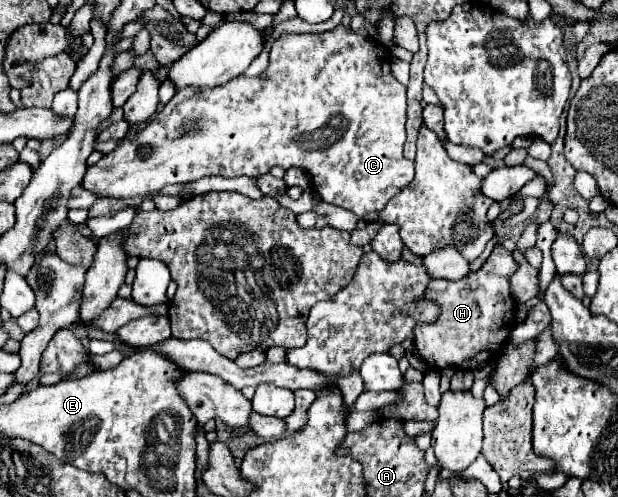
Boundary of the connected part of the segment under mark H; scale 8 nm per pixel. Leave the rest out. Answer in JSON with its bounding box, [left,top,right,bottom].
[414,244,518,370]

